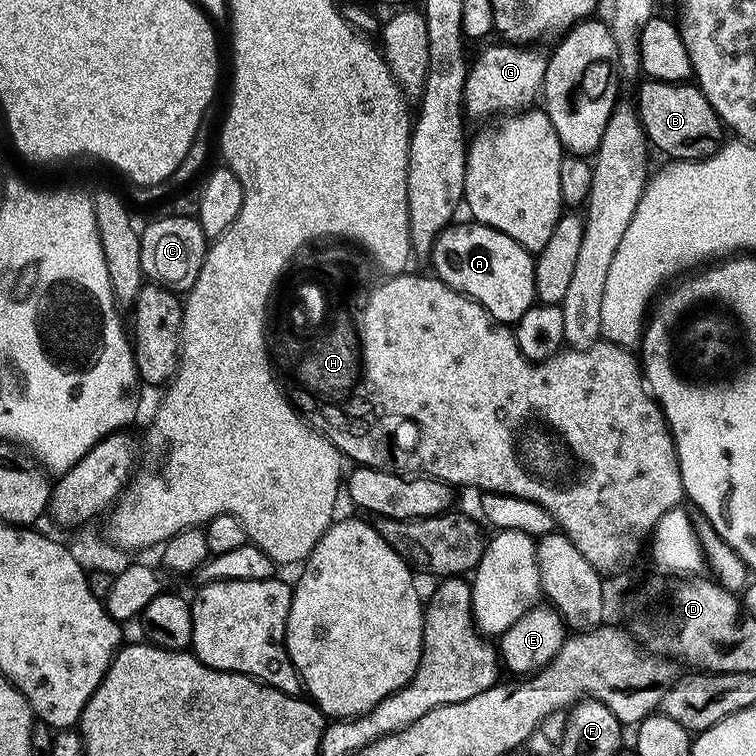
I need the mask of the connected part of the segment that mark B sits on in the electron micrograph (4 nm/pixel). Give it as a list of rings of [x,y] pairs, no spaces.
[[[645,79],[643,83],[640,100],[638,99],[638,113],[647,143],[653,149],[656,147],[658,151],[665,152],[672,160],[704,160],[707,156],[713,156],[725,143],[726,125],[714,110],[714,106],[710,106],[710,102],[704,97],[704,91],[695,83],[671,84],[665,80],[649,79]]]

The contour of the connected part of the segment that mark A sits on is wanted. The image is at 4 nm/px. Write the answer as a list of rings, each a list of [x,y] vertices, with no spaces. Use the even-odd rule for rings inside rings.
[[[457,223],[440,233],[430,253],[433,268],[431,271],[443,284],[449,284],[456,292],[461,292],[462,295],[478,302],[499,323],[505,326],[515,325],[516,320],[522,318],[522,314],[526,314],[526,310],[530,310],[536,300],[536,261],[533,253],[514,242],[510,234],[502,234],[502,230],[494,230],[485,224],[467,223]]]

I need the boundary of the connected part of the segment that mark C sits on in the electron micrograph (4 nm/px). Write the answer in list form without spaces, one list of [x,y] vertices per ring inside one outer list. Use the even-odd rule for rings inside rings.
[[[164,216],[161,220],[152,220],[140,232],[140,245],[142,246],[142,270],[145,281],[161,284],[177,294],[187,293],[194,286],[198,274],[202,270],[204,256],[208,252],[210,240],[205,236],[199,219],[188,216]]]

